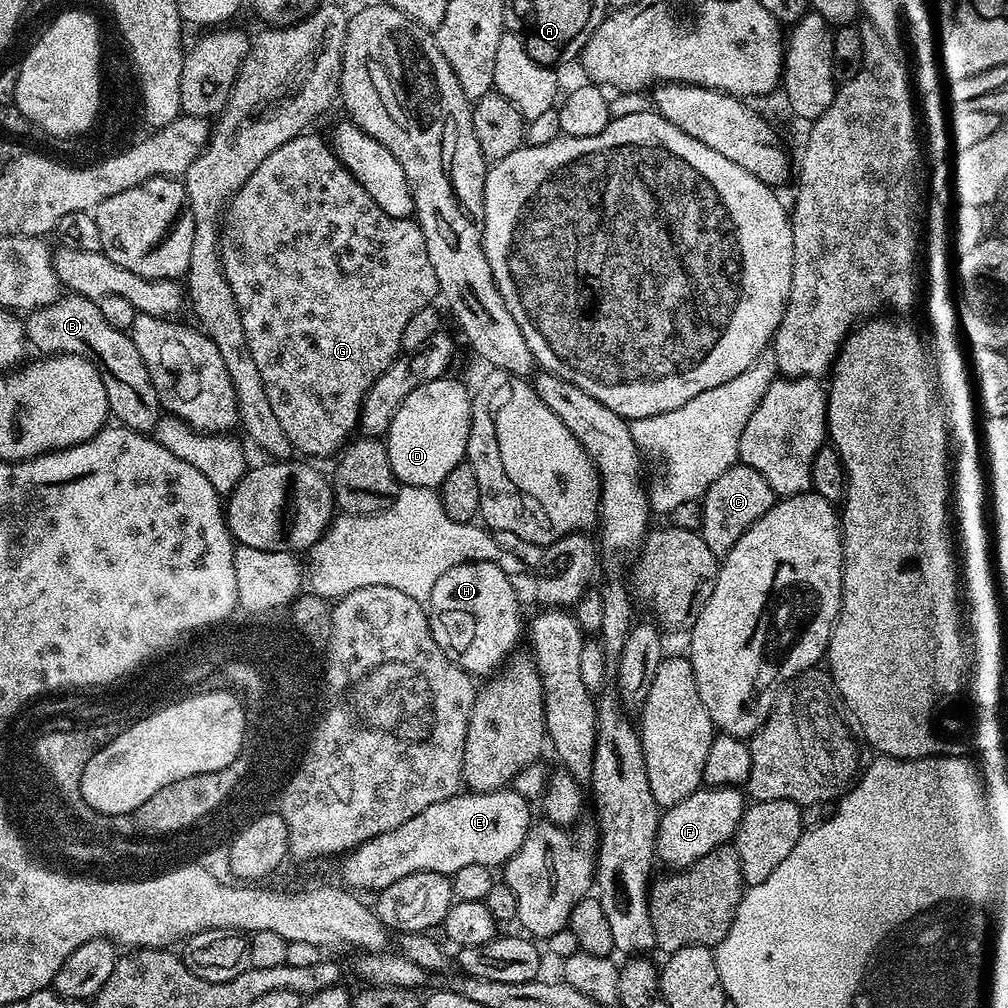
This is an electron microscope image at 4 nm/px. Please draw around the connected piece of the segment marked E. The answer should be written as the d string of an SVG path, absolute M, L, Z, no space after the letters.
M501 790L498 792L470 792L457 794L442 802L434 802L434 806L426 806L422 814L414 814L410 822L402 822L394 830L386 834L378 834L378 838L370 838L359 844L353 852L347 853L339 861L340 876L349 889L373 888L379 890L390 886L390 882L398 882L398 878L406 878L406 874L433 872L451 877L452 873L462 870L462 866L503 866L508 859L522 846L522 842L530 834L532 816L528 813L529 801L523 800L517 792Z

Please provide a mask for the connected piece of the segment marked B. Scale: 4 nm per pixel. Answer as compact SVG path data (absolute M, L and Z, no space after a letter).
M75 294L61 295L50 306L36 308L22 320L24 334L29 345L37 348L44 356L81 356L98 370L102 386L106 386L108 410L121 425L136 432L151 433L162 417L160 399L150 382L146 362L138 354L128 332L118 330L102 318L102 310L95 300Z

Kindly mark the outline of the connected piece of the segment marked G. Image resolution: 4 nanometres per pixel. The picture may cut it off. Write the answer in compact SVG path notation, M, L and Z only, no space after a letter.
M296 134L290 142L286 142L286 146L278 146L278 150L274 150L274 154L270 154L270 158L266 158L266 162L262 162L258 166L258 170L254 170L254 174L250 174L250 178L246 178L246 182L242 182L232 199L228 201L228 207L225 208L220 225L220 261L222 262L222 270L226 274L226 282L230 282L230 290L234 294L234 302L240 311L242 318L242 330L246 334L246 346L250 346L250 354L254 358L254 366L258 366L258 374L262 374L262 382L266 386L266 398L270 398L270 407L274 410L274 415L278 417L278 422L282 425L282 430L286 430L286 438L291 442L293 449L301 457L314 458L312 456L332 456L335 457L349 443L350 437L357 431L360 422L360 407L366 398L366 394L370 390L370 386L374 386L374 382L385 372L386 369L401 355L402 349L402 332L406 327L406 322L422 310L424 307L431 305L437 299L440 287L438 286L438 278L434 278L434 266L430 266L430 254L426 254L426 238L422 234L420 225L415 219L409 218L390 218L390 214L386 214L382 210L378 210L374 198L370 198L370 194L366 194L366 190L362 190L362 186L350 174L350 170L346 170L346 166L332 151L332 145L327 139L324 140L320 136L308 136L312 134Z

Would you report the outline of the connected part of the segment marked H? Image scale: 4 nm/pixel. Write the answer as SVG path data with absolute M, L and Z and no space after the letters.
M478 561L473 564L456 565L446 570L438 578L433 592L427 598L426 611L432 637L442 645L445 652L455 653L456 643L459 640L468 648L480 648L480 652L468 652L458 660L462 671L473 677L491 677L509 659L507 656L515 650L516 643L520 640L520 604L516 601L516 592L512 589L512 584L513 581L498 565L488 561Z

